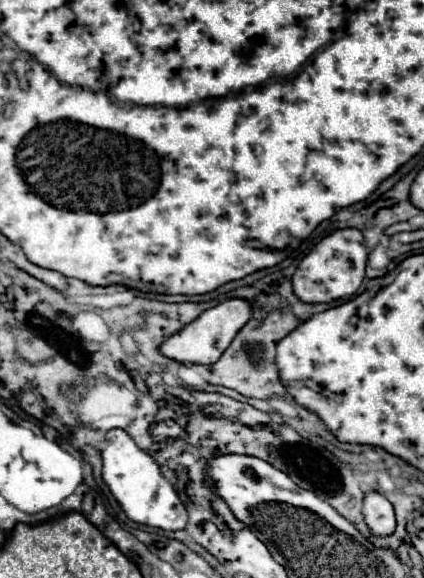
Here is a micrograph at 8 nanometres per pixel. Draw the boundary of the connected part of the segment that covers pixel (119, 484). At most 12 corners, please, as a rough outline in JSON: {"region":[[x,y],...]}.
{"region":[[121,428],[103,480],[125,514],[183,530],[187,510],[159,464]]}

